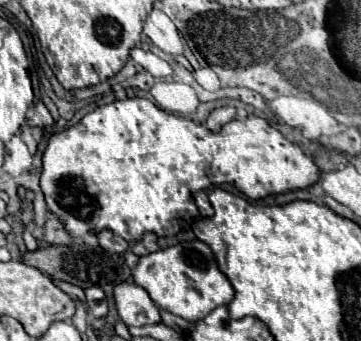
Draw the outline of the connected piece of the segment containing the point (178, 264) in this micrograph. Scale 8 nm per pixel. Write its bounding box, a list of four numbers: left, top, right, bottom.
[133,240,233,322]

